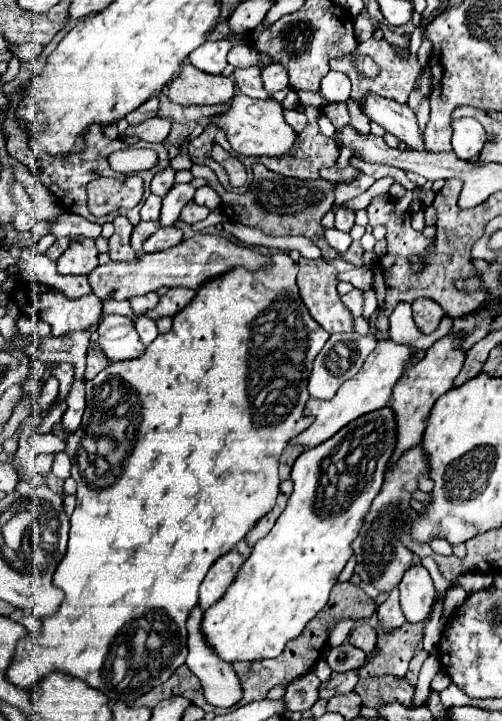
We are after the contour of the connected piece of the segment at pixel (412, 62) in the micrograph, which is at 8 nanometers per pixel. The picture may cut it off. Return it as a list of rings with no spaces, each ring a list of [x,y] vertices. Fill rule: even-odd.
[[[370,38],[370,40],[362,42],[362,44],[358,44],[358,48],[356,48],[354,54],[346,54],[346,56],[340,56],[340,58],[332,58],[332,60],[330,60],[330,70],[344,72],[344,74],[352,80],[352,98],[354,98],[356,102],[360,100],[362,90],[366,90],[366,92],[376,92],[376,94],[380,94],[380,96],[395,99],[398,103],[404,104],[407,103],[410,92],[412,92],[412,86],[414,86],[416,76],[420,74],[420,62],[418,62],[418,58],[412,56],[412,54],[410,54],[408,58],[400,58],[386,40],[372,40],[372,38]],[[358,56],[370,56],[370,58],[378,64],[380,74],[378,74],[376,78],[366,78],[366,76],[362,76],[362,74],[356,70],[356,66],[354,66],[354,62],[356,62]]]

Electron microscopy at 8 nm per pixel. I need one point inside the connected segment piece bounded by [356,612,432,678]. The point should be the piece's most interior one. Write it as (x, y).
(394, 649)

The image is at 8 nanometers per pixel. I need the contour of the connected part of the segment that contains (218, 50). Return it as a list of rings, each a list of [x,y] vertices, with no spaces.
[[[216,40],[216,42],[204,42],[200,48],[196,48],[188,58],[190,62],[208,74],[222,74],[228,66],[226,54],[232,48],[230,40]]]

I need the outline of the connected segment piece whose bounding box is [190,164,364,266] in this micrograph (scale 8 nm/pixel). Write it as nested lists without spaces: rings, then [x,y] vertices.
[[[194,164],[190,168],[192,176],[196,178],[206,178],[208,186],[214,188],[220,198],[220,210],[222,214],[232,220],[232,222],[240,222],[252,228],[262,230],[268,236],[304,236],[310,238],[320,250],[322,250],[322,258],[332,260],[332,258],[342,258],[346,262],[352,262],[356,266],[362,266],[362,246],[352,246],[346,254],[338,254],[332,246],[326,244],[324,240],[324,230],[320,226],[320,218],[332,208],[334,196],[332,196],[332,184],[326,180],[298,180],[298,178],[286,178],[280,176],[276,172],[270,172],[268,168],[264,168],[262,164],[254,164],[254,182],[252,186],[244,192],[244,194],[234,194],[222,188],[222,184],[218,182],[216,174],[208,168],[208,166],[198,166]]]

